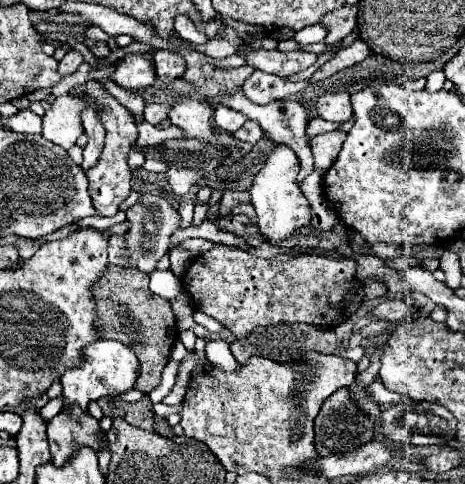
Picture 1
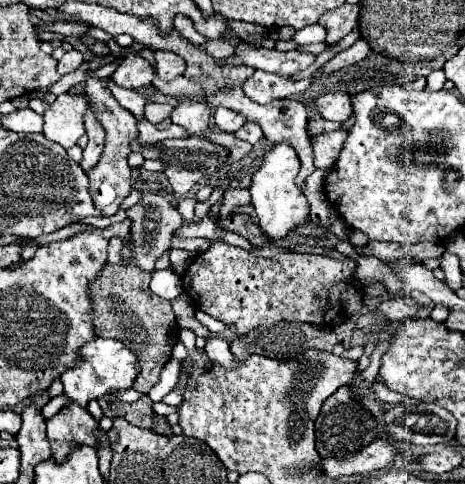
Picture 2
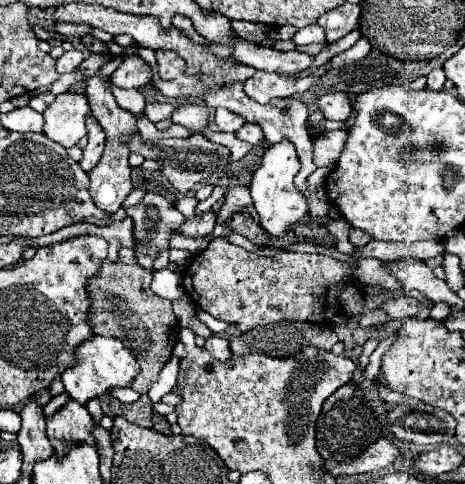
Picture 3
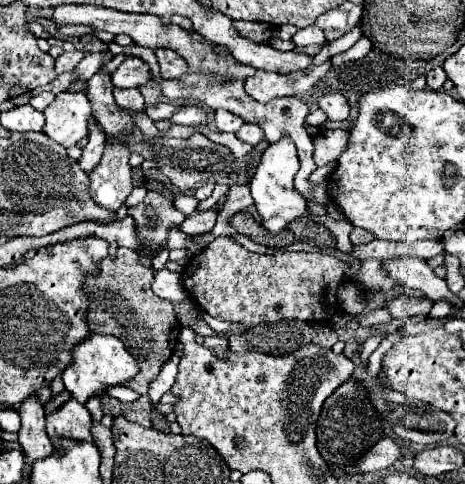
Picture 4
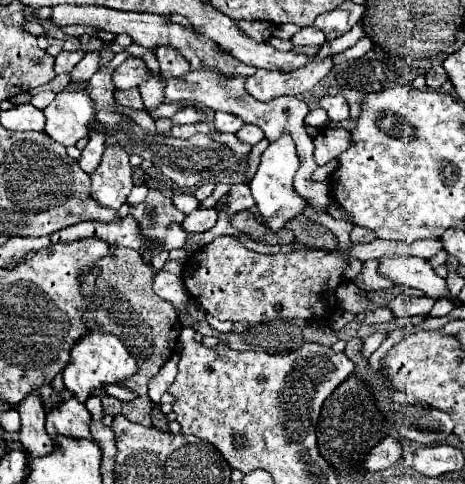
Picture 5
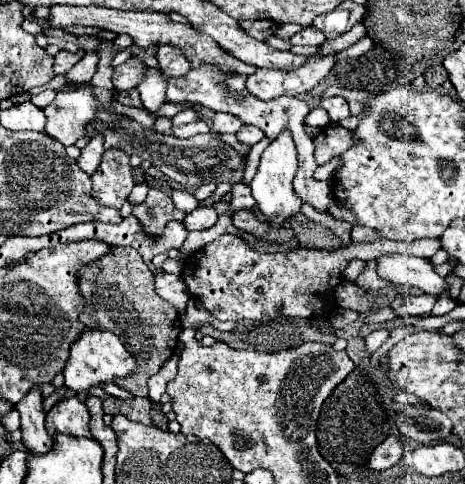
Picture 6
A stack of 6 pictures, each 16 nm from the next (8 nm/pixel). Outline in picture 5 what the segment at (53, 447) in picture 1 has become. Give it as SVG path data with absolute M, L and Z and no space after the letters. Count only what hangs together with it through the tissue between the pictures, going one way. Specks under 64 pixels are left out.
M70 398L46 416L46 430L48 430L48 436L52 438L54 444L58 444L58 436L92 440L90 412L76 398Z

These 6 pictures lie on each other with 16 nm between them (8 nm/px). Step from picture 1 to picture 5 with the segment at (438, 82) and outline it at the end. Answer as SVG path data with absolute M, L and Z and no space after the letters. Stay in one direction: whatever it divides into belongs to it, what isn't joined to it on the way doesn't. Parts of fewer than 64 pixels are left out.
M436 66L436 68L432 68L432 70L426 74L426 84L428 84L428 88L432 88L432 90L440 88L446 80L448 80L448 76L446 76L446 70L444 70L442 66Z

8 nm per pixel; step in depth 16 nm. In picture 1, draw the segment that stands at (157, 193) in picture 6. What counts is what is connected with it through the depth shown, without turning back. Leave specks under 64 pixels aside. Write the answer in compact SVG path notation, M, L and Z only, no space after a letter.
M142 194L138 202L126 210L128 220L128 236L112 236L108 244L110 264L116 266L130 266L144 274L150 274L156 270L158 260L166 254L170 246L170 236L180 224L180 214L168 204L166 198L154 196L154 194Z

